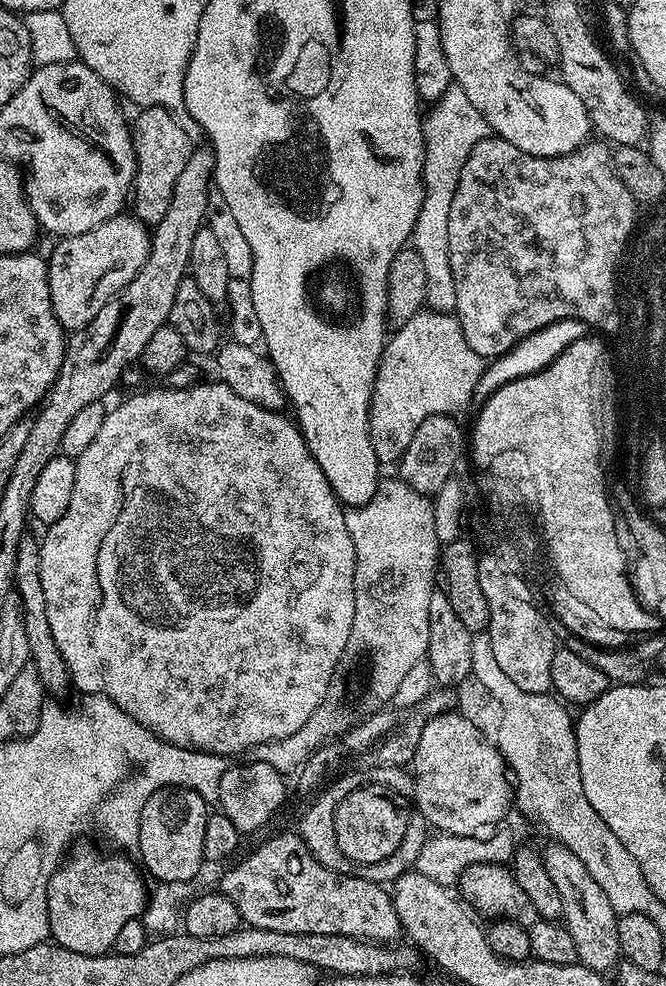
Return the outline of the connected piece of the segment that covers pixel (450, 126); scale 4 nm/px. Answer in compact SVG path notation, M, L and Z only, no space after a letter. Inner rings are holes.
M455 82L427 109L423 117L424 126L424 197L422 210L414 222L414 230L410 246L422 258L422 266L426 269L426 304L433 312L456 311L456 287L454 274L450 270L450 250L448 235L450 234L450 202L454 202L456 187L462 174L462 166L466 158L470 158L470 150L478 142L482 142L490 134L486 118L478 114L474 102L466 98L466 90L462 90Z

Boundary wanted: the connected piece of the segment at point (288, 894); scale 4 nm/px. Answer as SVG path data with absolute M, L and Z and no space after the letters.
M295 831L280 832L270 837L245 860L239 860L221 878L218 888L230 898L230 902L234 902L234 906L238 906L238 914L247 927L282 930L290 934L342 934L377 942L396 942L399 941L396 939L401 939L400 919L392 905L389 889L372 880L347 876L322 866L322 862L310 854L306 842Z

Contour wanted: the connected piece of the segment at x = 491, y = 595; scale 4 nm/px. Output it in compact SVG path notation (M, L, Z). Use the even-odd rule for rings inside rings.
M492 560L478 562L478 582L482 585L482 594L486 594L486 602L490 606L486 642L490 650L494 650L494 662L498 662L502 674L506 674L506 678L510 678L510 682L514 682L518 690L526 690L526 694L551 693L550 666L558 647L557 629L546 615L545 609L540 609L532 601L533 585L530 583L524 588L528 580L520 584L520 580L504 576L504 572L500 572L500 564L492 564Z

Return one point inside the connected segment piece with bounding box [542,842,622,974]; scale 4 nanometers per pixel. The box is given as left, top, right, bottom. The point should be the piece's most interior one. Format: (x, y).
(588, 915)

